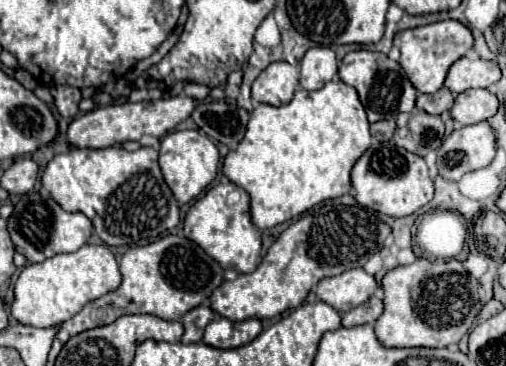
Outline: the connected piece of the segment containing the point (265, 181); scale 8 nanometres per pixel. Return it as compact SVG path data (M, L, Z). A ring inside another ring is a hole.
M334 79L318 91L298 89L288 105L258 105L250 113L244 141L234 151L228 151L224 159L224 175L234 185L248 191L254 225L258 229L268 229L298 217L300 213L312 209L326 199L350 193L350 171L354 163L362 157L362 153L370 147L370 141L370 123L366 119L366 111L358 99L356 89L340 79Z

